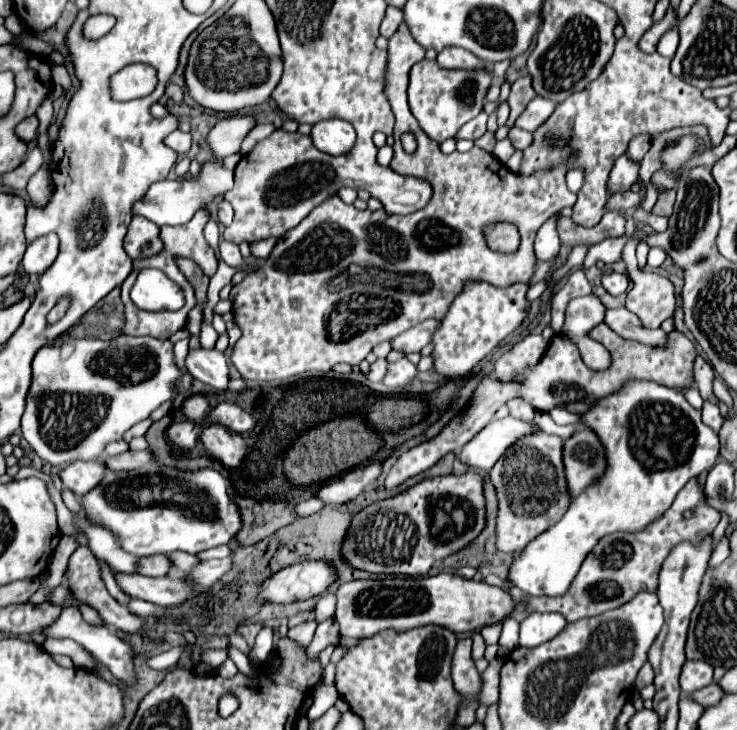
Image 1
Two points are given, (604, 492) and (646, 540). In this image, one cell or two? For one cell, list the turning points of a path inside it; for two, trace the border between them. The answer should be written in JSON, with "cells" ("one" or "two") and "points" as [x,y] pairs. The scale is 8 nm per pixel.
{"cells":"two","points":[[597,544],[604,536],[614,532],[642,532],[652,522],[659,520],[670,507]]}

